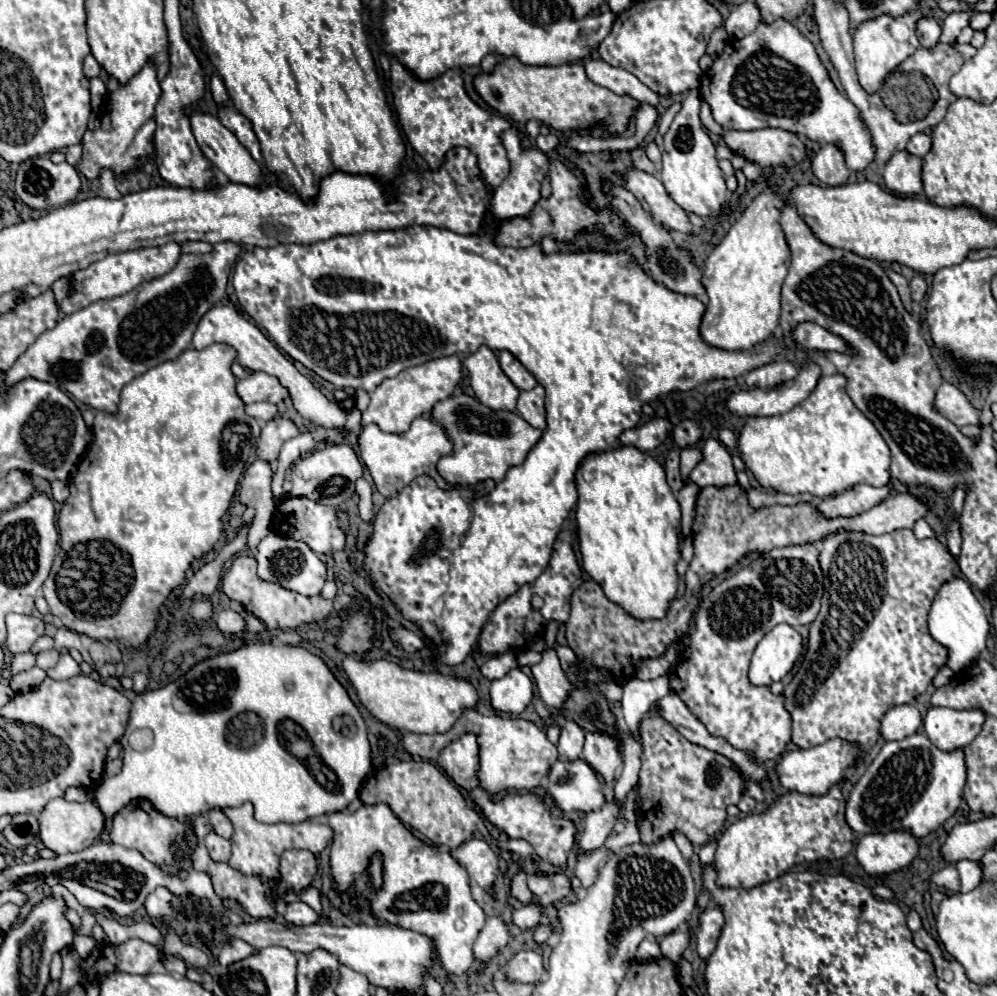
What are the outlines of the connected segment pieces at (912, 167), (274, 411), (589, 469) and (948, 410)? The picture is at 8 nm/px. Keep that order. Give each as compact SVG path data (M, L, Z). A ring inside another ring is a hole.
M896 151L884 169L884 183L896 195L922 193L922 159L906 151Z
M252 403L246 405L246 413L256 417L258 421L270 421L272 417L278 415L278 407L274 403Z
M622 445L616 449L608 449L602 453L590 453L582 459L578 471L576 471L576 491L578 491L578 503L576 503L576 531L578 531L578 547L580 547L580 555L582 555L582 567L584 571L604 589L606 597L610 601L614 601L616 605L620 605L622 609L626 609L632 617L638 619L662 619L668 611L670 601L674 599L676 591L678 591L678 573L676 573L676 561L680 557L680 505L676 501L676 497L672 495L668 483L666 483L666 475L662 465L650 457L648 453L632 447L632 445Z
M942 383L934 397L934 409L948 417L956 427L962 425L976 425L980 421L980 411L974 409L974 405L966 399L962 389L952 383Z

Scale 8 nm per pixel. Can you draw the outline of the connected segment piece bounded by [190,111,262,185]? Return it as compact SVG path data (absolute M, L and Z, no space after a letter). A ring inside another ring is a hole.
M192 111L190 113L190 121L192 121L192 133L194 139L200 147L200 151L204 153L204 157L208 157L208 161L220 169L230 181L234 183L244 183L244 185L262 185L262 175L260 175L260 165L250 157L250 153L238 143L238 139L234 137L232 131L228 131L214 115L210 113L202 113L202 111Z

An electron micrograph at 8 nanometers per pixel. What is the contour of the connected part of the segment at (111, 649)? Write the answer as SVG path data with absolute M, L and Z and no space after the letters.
M96 641L96 643L90 645L88 651L90 651L90 657L94 659L96 667L100 667L106 661L118 663L122 659L120 653L118 653L118 645L114 641Z

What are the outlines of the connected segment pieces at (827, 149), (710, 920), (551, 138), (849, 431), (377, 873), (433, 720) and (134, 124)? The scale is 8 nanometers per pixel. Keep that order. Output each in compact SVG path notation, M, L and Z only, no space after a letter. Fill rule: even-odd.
M824 145L812 159L812 171L824 185L844 185L850 171L844 163L844 155L836 145Z
M718 907L706 909L696 923L696 951L702 959L708 959L716 949L720 929L724 925L724 915Z
M548 133L546 137L538 135L538 137L536 137L536 145L538 145L538 149L540 149L540 151L548 153L548 151L552 151L552 149L558 145L558 137L556 137L554 133Z
M836 373L830 377L820 377L816 389L810 393L806 401L790 409L788 413L774 417L748 417L740 435L738 435L738 451L746 467L752 471L756 481L764 489L772 489L778 493L810 493L814 497L832 497L838 495L852 485L866 483L884 487L890 483L890 449L876 427L856 409L852 399L846 393L846 377Z
M376 855L368 867L368 873L370 873L370 881L372 881L372 887L378 889L382 885L382 859L380 855Z
M344 657L342 667L368 713L380 723L400 731L446 733L462 715L462 709L476 707L478 703L476 689L468 681L446 677L436 671L412 671L388 659L366 661L358 657Z
M148 61L140 73L136 73L128 83L120 85L114 93L108 97L106 111L102 113L100 129L86 131L82 139L82 161L78 163L78 169L88 177L94 179L100 175L102 169L112 169L116 175L122 175L126 171L132 171L140 165L142 159L150 159L154 153L152 147L152 135L156 129L154 123L154 105L160 99L160 83L156 79L156 67L152 61Z

